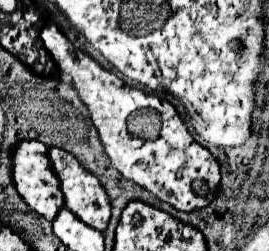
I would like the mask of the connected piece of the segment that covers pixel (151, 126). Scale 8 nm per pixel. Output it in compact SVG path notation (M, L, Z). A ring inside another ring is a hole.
M47 24L43 30L41 30L41 40L43 40L43 46L49 50L49 54L53 56L53 60L57 62L57 68L63 72L63 74L71 74L73 76L73 84L75 84L75 90L79 92L79 98L85 102L85 106L89 108L91 112L91 120L95 124L95 128L99 130L99 136L101 136L101 142L105 146L105 152L107 156L111 158L111 164L129 180L133 180L135 184L139 184L141 188L149 190L153 196L157 196L159 200L171 204L175 210L181 210L181 212L193 212L193 210L201 210L205 208L207 204L210 204L214 198L215 191L221 180L221 166L219 162L211 156L211 152L203 146L199 146L193 136L189 134L185 122L179 118L177 110L173 104L169 104L167 100L161 100L157 96L151 96L151 94L145 94L137 88L131 88L127 86L121 78L117 78L115 74L103 70L93 58L89 58L87 54L79 52L73 48L73 44L59 32L59 28L55 24ZM193 180L205 180L209 188L209 194L206 197L193 196L193 190L191 190L191 182Z

